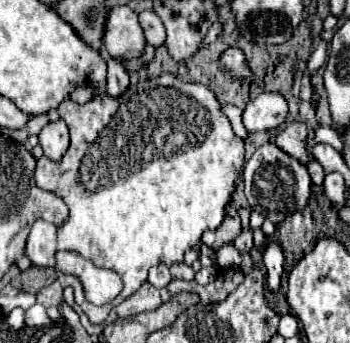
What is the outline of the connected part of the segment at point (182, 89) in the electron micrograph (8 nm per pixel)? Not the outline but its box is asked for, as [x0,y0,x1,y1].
[25,73,245,323]

